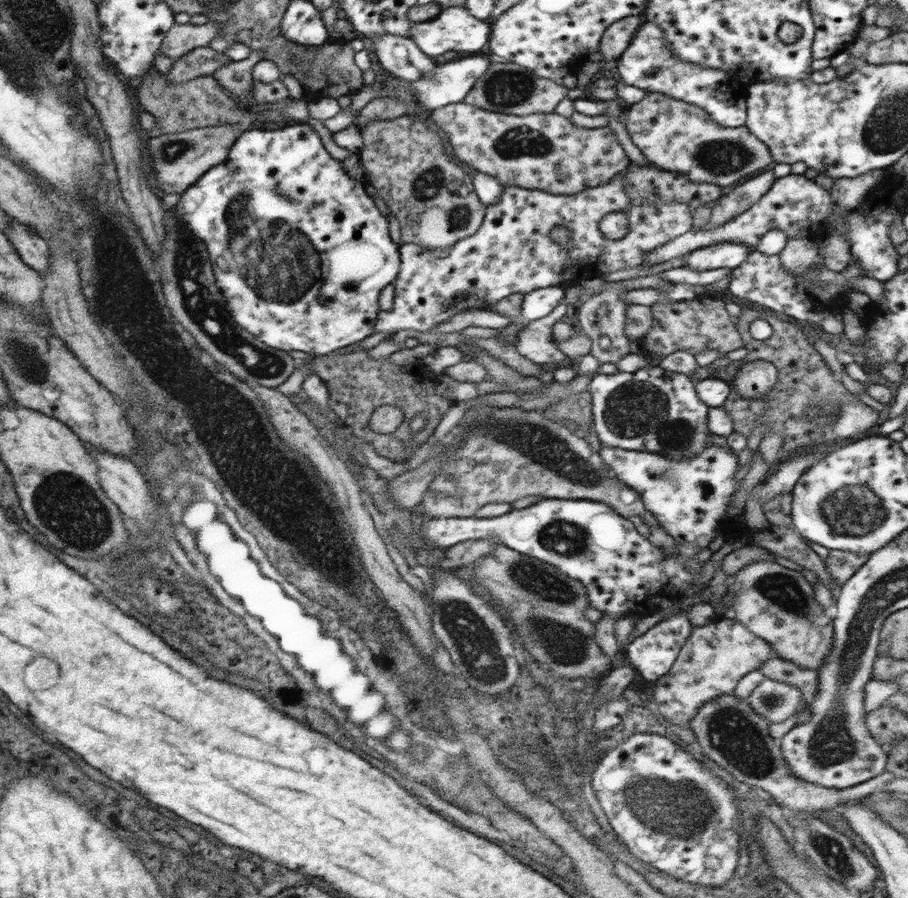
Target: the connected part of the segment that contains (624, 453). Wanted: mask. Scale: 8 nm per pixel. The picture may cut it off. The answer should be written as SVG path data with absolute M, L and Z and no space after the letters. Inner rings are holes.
M710 445L703 448L702 452L690 456L690 458L670 460L670 458L666 458L666 455L661 455L660 453L601 446L599 455L604 465L615 472L618 480L627 484L632 490L639 492L645 509L656 517L659 525L677 542L697 544L698 548L704 549L708 548L719 530L721 530L730 546L744 543L752 535L752 530L745 526L744 515L740 516L739 521L733 520L733 518L728 516L728 506L736 498L736 491L740 486L740 482L734 479L734 474L736 474L739 464L738 457L732 449ZM744 529L746 529L746 537L740 534Z

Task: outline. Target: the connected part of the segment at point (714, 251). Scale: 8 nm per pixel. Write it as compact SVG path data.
M721 243L697 249L688 256L684 265L700 272L717 269L730 270L740 266L756 248L738 243Z

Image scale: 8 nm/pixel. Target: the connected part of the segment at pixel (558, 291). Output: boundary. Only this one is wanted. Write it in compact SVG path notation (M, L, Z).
M561 284L538 288L535 291L525 294L520 320L523 323L530 323L547 316L563 301L564 292L565 288Z

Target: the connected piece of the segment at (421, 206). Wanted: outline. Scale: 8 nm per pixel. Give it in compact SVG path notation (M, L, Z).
M417 114L386 121L376 119L361 128L361 135L360 165L368 184L376 188L377 196L399 219L401 245L419 244L418 220L429 208L442 208L450 216L450 248L478 232L485 217L485 205L476 195L471 174L464 173L464 169L444 153L446 142L430 121L422 120Z

